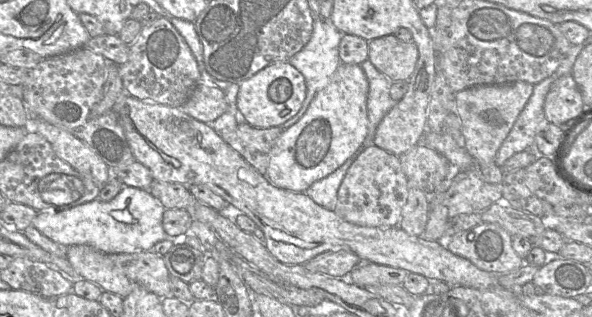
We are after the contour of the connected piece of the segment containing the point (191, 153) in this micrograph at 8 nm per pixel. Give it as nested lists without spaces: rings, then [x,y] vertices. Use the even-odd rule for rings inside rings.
[[[123,86],[123,94],[112,111],[123,128],[134,160],[150,170],[154,181],[207,186],[255,222],[264,233],[265,247],[282,263],[303,265],[318,254],[343,249],[355,253],[362,262],[401,268],[427,279],[438,279],[450,287],[503,288],[498,281],[501,274],[477,268],[437,241],[411,236],[399,227],[379,228],[350,223],[334,211],[316,204],[305,192],[276,187],[207,123],[194,119],[180,107],[143,102],[126,94]]]

